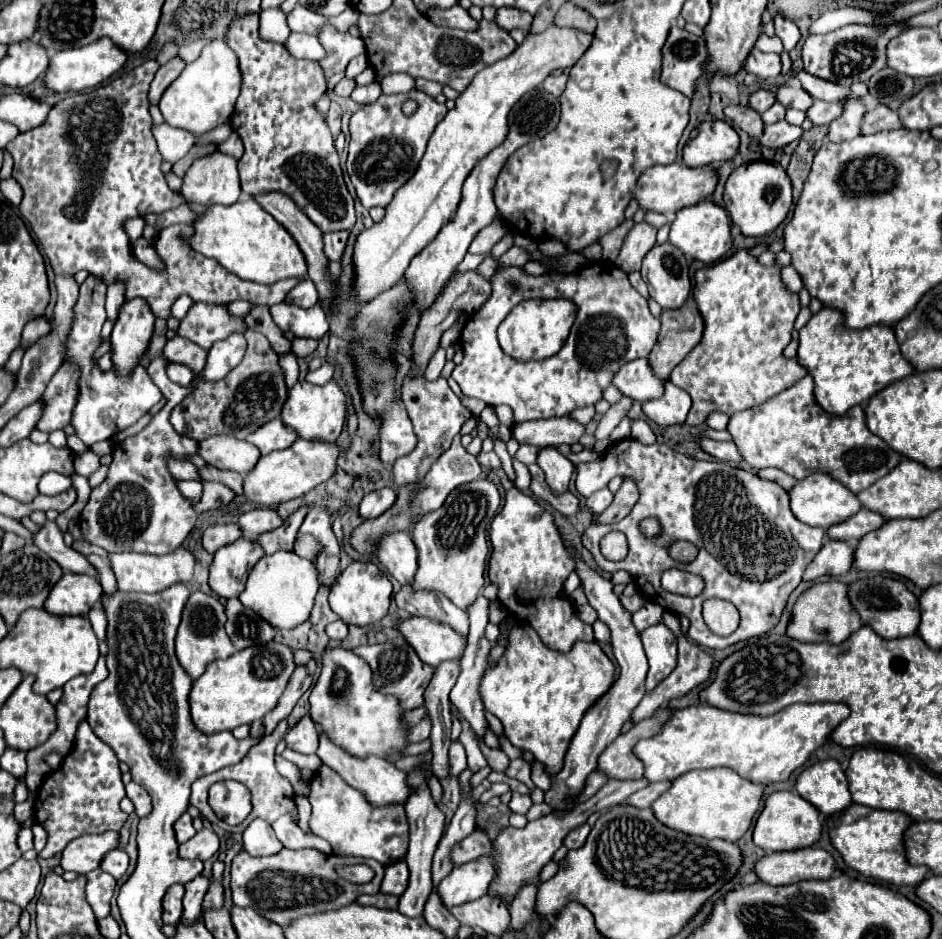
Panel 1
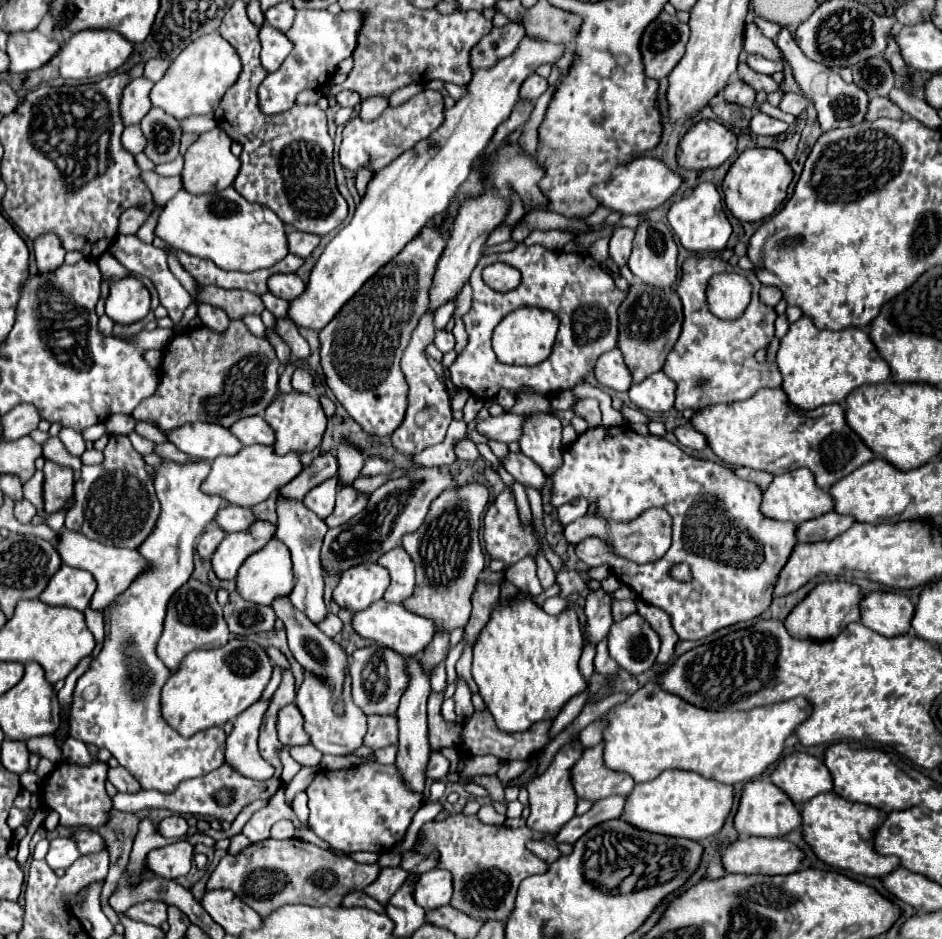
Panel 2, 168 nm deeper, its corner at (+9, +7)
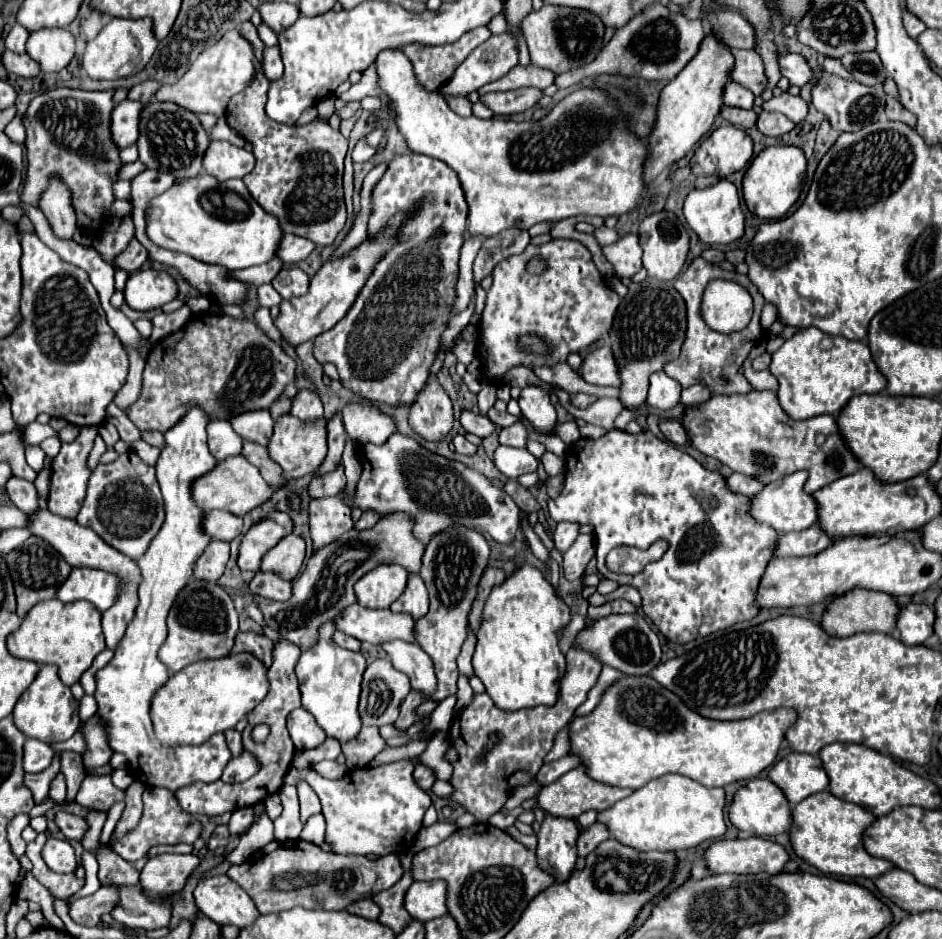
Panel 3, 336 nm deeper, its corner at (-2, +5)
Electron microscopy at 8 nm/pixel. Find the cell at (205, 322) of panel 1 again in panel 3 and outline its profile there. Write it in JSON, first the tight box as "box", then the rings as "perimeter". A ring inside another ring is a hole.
{"box":[151,305,192,341],"perimeter":[[[183,305],[175,313],[157,313],[153,319],[151,341],[159,341],[159,339],[165,339],[167,335],[175,333],[185,325],[191,315],[192,312],[187,305]]]}

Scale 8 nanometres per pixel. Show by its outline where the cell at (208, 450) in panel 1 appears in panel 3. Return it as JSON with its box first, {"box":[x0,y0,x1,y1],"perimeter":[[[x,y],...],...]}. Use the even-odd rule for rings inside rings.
{"box":[207,419,243,461],"perimeter":[[[221,419],[209,421],[207,435],[209,435],[209,449],[219,461],[231,455],[241,455],[243,439],[231,429],[229,421],[221,421]]]}

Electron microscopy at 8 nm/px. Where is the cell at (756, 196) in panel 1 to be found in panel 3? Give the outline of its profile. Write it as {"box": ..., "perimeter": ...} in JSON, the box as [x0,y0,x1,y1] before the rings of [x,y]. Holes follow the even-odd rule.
{"box":[743,147,807,219],"perimeter":[[[767,147],[749,165],[743,177],[743,199],[747,209],[761,219],[781,219],[799,199],[805,181],[807,161],[799,147]]]}

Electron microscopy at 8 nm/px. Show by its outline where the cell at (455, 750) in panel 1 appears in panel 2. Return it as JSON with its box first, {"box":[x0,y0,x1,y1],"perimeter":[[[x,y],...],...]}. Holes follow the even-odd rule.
{"box":[428,751,450,781],"perimeter":[[[432,751],[432,757],[428,759],[428,779],[434,779],[434,781],[446,779],[448,767],[450,767],[448,759],[444,755],[440,755],[438,751]]]}

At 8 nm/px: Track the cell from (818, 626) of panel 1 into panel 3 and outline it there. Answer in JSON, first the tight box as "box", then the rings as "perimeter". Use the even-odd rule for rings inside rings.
{"box":[821,589,899,637],"perimeter":[[[851,589],[845,595],[835,597],[823,613],[821,627],[825,633],[833,637],[849,637],[861,631],[869,633],[893,633],[895,631],[895,615],[899,605],[893,601],[891,595],[883,591],[869,591],[869,589]]]}

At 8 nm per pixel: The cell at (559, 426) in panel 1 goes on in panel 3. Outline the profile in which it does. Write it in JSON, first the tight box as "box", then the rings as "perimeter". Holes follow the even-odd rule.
{"box":[461,411,499,437],"perimeter":[[[471,411],[461,413],[461,425],[465,427],[467,433],[475,433],[479,437],[489,437],[499,425],[495,425],[489,417],[485,415],[475,415]]]}

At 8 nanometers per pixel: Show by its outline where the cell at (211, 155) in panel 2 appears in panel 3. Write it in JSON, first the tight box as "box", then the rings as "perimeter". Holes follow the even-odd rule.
{"box":[203,141,255,181],"perimeter":[[[211,141],[205,157],[203,157],[203,169],[213,175],[219,181],[227,179],[243,179],[247,173],[251,173],[255,167],[253,153],[235,147],[227,141]]]}

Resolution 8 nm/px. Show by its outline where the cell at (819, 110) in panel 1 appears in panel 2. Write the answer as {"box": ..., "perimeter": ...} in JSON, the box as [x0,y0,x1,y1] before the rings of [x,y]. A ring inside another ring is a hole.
{"box":[778,93,810,117],"perimeter":[[[784,93],[778,109],[784,111],[784,113],[792,113],[794,117],[798,117],[808,105],[810,105],[810,101],[802,93]]]}

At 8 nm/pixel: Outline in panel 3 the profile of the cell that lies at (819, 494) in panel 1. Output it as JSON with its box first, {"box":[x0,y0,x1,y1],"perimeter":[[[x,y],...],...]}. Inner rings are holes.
{"box":[751,471,819,533],"perimeter":[[[797,471],[793,475],[787,475],[783,479],[777,479],[777,481],[765,485],[765,489],[751,499],[751,515],[759,523],[767,523],[767,525],[775,527],[779,533],[803,531],[803,529],[815,525],[819,521],[817,501],[803,489],[807,475],[809,475],[807,471]]]}

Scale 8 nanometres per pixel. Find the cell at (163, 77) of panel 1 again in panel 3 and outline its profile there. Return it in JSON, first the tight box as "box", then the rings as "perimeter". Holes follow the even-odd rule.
{"box":[111,99,147,149],"perimeter":[[[125,99],[115,107],[115,115],[111,119],[111,133],[115,135],[115,143],[119,149],[133,145],[139,137],[139,115],[147,107],[147,103],[139,103],[133,99]]]}

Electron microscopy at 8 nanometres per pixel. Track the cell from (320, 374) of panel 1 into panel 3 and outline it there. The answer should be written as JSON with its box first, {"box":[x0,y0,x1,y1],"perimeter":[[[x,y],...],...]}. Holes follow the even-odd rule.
{"box":[291,389,323,421],"perimeter":[[[301,389],[297,393],[297,397],[293,399],[293,407],[291,407],[291,415],[307,421],[307,419],[317,419],[323,417],[323,403],[319,399],[317,393],[309,391],[309,389]]]}

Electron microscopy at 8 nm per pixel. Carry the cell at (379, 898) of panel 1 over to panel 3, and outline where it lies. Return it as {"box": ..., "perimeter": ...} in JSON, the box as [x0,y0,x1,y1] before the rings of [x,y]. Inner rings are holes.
{"box":[347,899,381,919],"perimeter":[[[359,899],[359,901],[351,903],[347,907],[347,911],[353,915],[367,917],[367,919],[379,919],[379,915],[381,915],[381,909],[377,907],[377,903],[373,899]]]}

